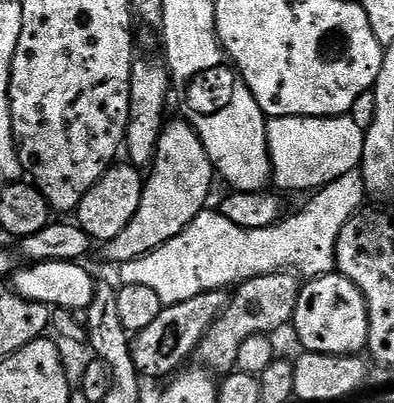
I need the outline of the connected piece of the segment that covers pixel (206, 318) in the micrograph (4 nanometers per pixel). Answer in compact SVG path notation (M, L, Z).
M212 290L203 292L191 300L183 300L183 304L164 307L159 316L155 316L155 321L147 328L143 328L143 332L132 335L133 363L138 375L146 379L147 377L168 379L176 375L186 365L185 360L194 355L198 343L224 310L226 301L225 290Z

